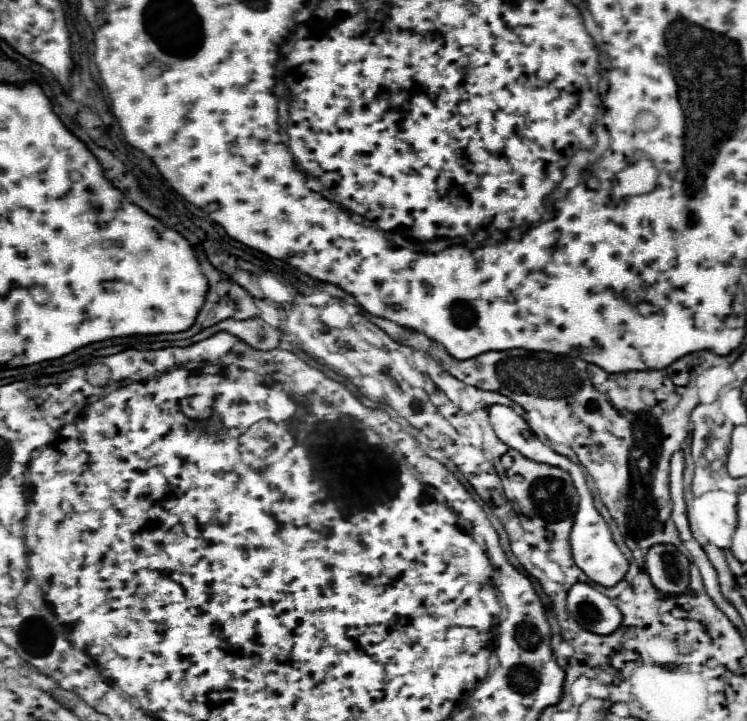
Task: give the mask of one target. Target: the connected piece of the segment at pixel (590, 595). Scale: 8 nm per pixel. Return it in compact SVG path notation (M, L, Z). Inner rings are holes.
M586 582L568 590L568 612L584 630L594 634L612 634L622 624L622 612L616 604Z

